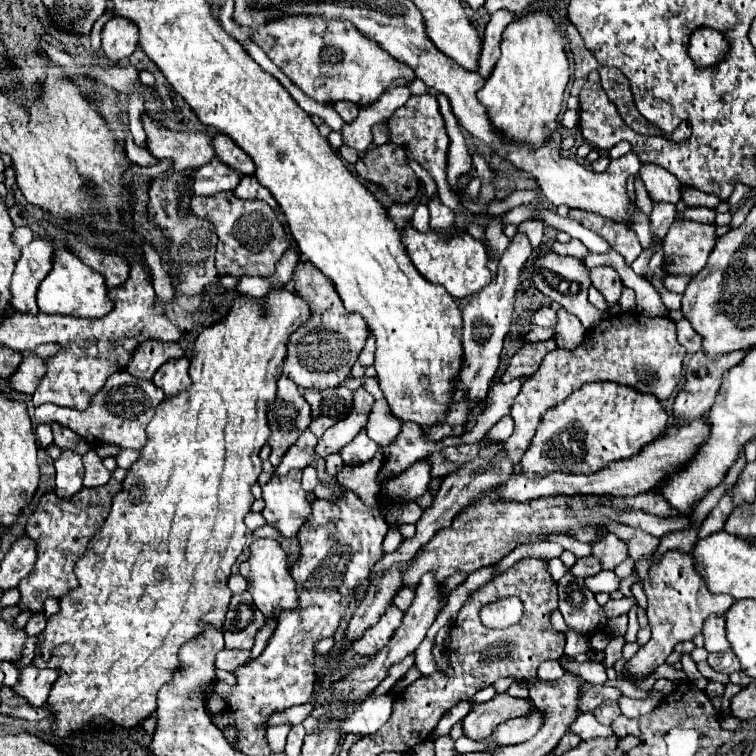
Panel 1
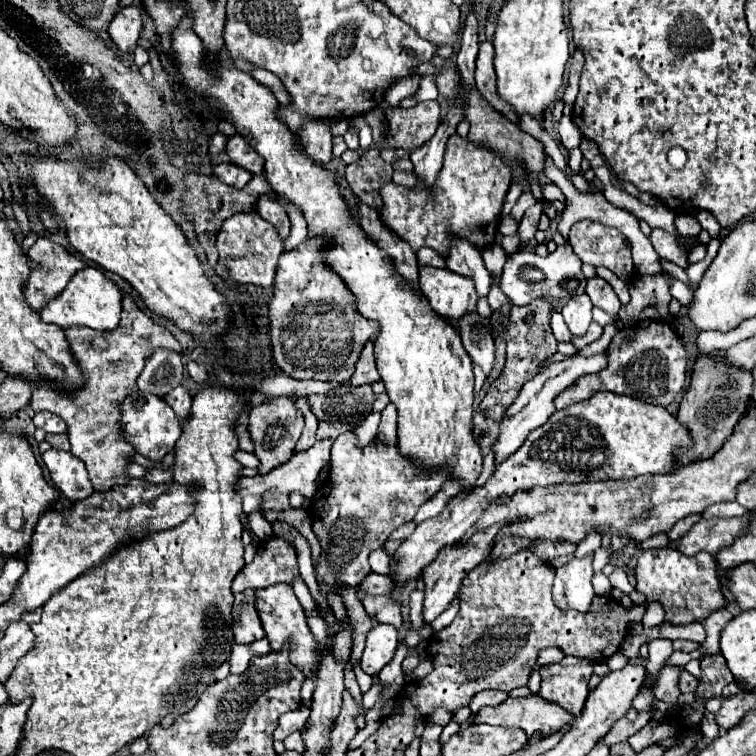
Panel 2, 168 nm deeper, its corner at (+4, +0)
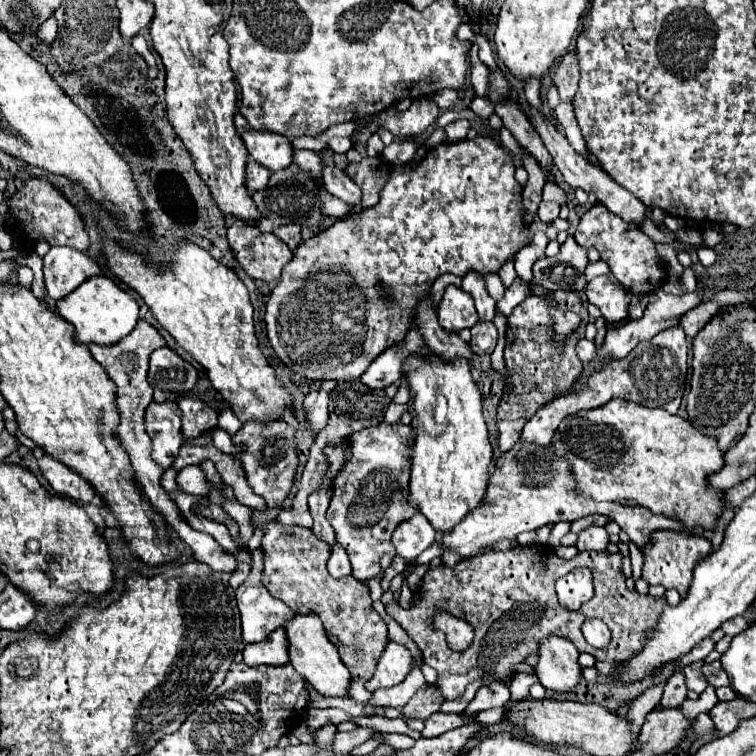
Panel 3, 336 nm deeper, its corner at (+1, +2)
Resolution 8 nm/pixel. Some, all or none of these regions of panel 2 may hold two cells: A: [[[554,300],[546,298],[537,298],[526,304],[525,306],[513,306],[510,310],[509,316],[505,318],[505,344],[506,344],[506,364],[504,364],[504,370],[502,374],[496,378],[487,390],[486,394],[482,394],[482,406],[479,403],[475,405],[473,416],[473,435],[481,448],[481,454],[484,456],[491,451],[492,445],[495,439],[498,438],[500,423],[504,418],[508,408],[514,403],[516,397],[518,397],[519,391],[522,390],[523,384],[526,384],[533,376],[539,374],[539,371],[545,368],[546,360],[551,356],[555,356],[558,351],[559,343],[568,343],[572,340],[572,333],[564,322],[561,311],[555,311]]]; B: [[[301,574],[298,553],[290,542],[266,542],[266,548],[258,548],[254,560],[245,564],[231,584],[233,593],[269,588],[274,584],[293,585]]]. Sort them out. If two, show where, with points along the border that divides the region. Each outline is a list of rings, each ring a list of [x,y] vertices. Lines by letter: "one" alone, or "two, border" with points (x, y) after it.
A: two, border (554, 310), (550, 315), (549, 322), (551, 332), (558, 341)
B: one

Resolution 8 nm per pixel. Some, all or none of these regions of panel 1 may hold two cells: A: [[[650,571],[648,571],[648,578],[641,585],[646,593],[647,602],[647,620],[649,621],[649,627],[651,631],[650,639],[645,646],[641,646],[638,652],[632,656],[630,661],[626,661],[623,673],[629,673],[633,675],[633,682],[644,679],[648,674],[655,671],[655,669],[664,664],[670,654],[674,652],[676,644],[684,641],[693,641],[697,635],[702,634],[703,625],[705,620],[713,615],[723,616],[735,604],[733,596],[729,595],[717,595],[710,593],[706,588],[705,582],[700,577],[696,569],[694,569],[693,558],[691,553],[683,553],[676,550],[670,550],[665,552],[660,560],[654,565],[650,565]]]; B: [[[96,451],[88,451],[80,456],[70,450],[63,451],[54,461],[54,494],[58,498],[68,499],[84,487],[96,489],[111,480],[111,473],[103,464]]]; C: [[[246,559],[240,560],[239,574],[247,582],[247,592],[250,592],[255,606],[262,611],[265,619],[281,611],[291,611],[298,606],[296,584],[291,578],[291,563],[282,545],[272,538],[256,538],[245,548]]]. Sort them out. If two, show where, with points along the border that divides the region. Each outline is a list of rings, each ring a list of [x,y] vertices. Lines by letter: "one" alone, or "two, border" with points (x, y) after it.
A: one
B: two, border (82, 456), (84, 469), (82, 483), (85, 486)
C: one

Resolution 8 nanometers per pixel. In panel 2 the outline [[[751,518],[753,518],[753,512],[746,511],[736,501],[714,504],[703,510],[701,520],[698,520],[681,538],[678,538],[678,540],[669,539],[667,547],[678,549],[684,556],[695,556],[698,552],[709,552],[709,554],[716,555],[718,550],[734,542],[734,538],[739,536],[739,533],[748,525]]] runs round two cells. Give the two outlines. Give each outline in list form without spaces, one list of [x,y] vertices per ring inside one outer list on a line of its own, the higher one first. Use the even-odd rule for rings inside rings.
[[[736,501],[714,504],[703,510],[705,519],[711,518],[733,518],[746,515],[747,511]]]
[[[753,512],[733,518],[711,518],[698,520],[694,526],[678,540],[668,540],[668,548],[678,549],[684,556],[695,556],[698,552],[716,555],[718,550],[734,542],[742,529],[753,518]]]

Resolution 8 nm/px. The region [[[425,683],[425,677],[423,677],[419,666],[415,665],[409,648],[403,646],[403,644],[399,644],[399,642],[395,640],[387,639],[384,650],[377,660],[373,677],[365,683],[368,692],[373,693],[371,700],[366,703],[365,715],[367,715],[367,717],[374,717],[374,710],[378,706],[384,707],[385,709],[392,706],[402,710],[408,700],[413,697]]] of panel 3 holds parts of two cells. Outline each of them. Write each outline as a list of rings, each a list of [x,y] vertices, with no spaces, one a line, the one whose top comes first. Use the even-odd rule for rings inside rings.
[[[387,639],[384,650],[377,660],[373,677],[365,683],[366,689],[373,693],[378,688],[399,684],[409,673],[413,663],[413,656],[407,646]]]
[[[413,663],[409,673],[399,684],[394,684],[392,687],[378,688],[378,690],[373,692],[373,697],[366,703],[365,715],[367,715],[367,717],[374,717],[374,710],[378,706],[384,707],[385,709],[392,706],[402,710],[408,700],[413,697],[425,683],[425,677],[423,677],[419,666]]]

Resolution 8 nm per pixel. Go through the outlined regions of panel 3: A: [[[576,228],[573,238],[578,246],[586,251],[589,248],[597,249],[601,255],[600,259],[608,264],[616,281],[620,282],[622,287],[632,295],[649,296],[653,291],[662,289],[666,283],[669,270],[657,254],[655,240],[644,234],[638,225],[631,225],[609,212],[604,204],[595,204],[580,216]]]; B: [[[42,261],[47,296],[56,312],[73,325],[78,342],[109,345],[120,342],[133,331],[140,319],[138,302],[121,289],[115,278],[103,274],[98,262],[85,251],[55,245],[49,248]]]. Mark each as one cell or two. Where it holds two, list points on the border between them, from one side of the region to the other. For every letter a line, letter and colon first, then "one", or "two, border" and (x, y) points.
A: one
B: two, border (102, 274), (87, 278), (70, 293), (53, 302)

